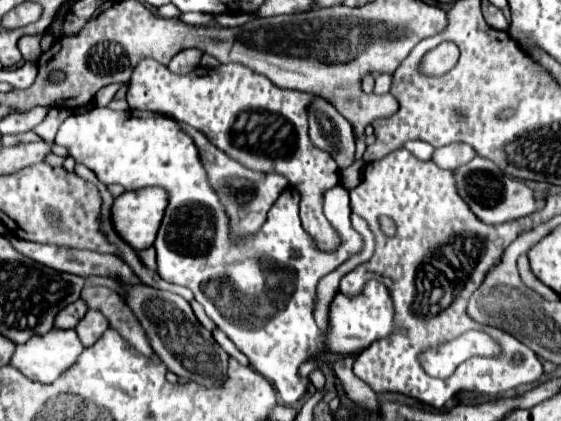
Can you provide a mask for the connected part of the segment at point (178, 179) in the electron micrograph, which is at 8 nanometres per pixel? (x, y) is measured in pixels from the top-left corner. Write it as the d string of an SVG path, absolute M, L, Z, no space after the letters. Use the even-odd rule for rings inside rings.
M93 107L91 111L83 115L71 115L67 117L55 137L57 145L67 147L69 157L75 159L75 163L81 163L89 167L97 179L105 185L119 183L127 191L133 191L135 187L161 187L169 193L165 217L161 221L157 239L155 239L155 249L157 249L157 265L159 265L159 275L161 279L177 285L185 285L195 293L195 299L203 305L205 313L215 321L215 325L235 343L235 347L249 359L249 363L265 375L277 389L277 393L283 403L293 405L297 399L301 399L307 391L307 379L297 375L297 369L303 361L309 357L317 355L319 349L323 347L323 337L319 327L313 321L313 299L315 299L315 289L321 277L337 269L343 261L347 261L353 253L357 253L363 245L361 235L351 227L349 215L349 191L343 189L341 185L335 185L325 193L323 201L323 211L331 227L339 233L339 247L331 253L321 251L311 235L303 231L301 221L299 221L299 193L291 187L285 189L275 205L269 211L269 221L261 227L261 231L253 237L245 237L237 243L233 243L231 233L229 233L229 217L219 203L215 191L209 187L205 169L199 159L197 145L193 139L179 129L179 125L157 113L149 111L113 111L109 107ZM297 249L301 253L299 259L291 257L291 251Z

